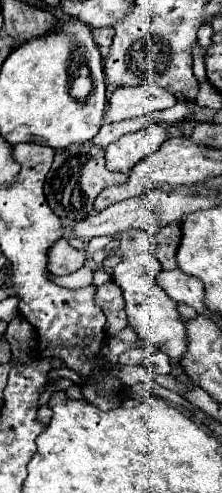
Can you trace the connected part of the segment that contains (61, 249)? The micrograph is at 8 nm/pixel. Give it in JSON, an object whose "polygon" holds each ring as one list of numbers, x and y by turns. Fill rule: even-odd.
{"polygon":[[64,238,58,240,52,248,50,248,50,258,48,258,48,270,54,276,66,276,76,272,78,268,82,268,82,264,86,262,86,252,84,250,76,250,72,248]]}

